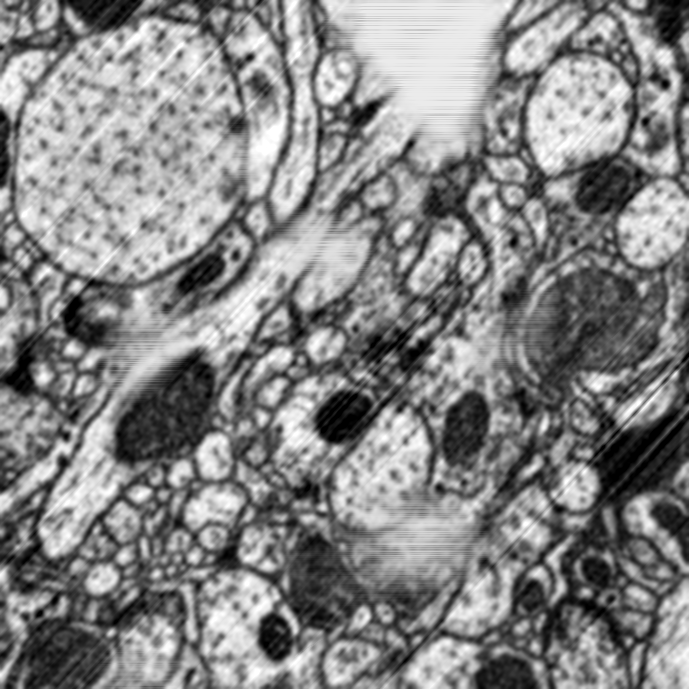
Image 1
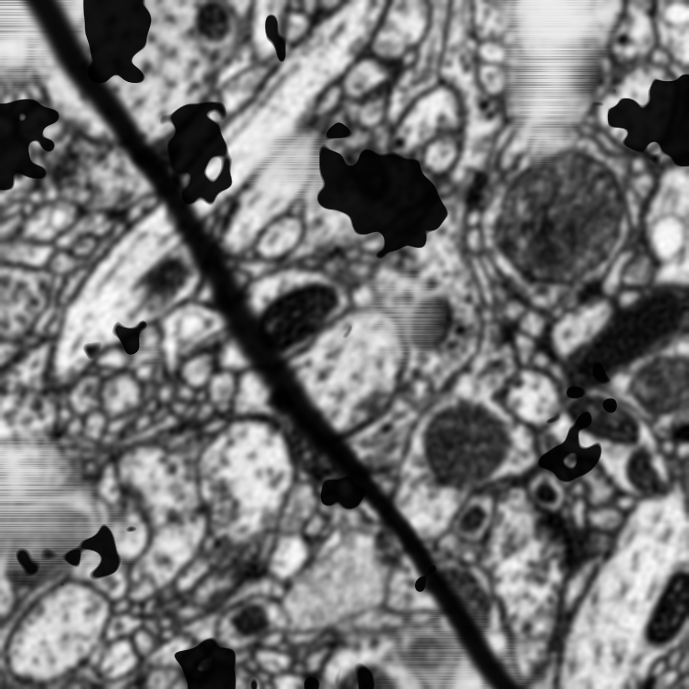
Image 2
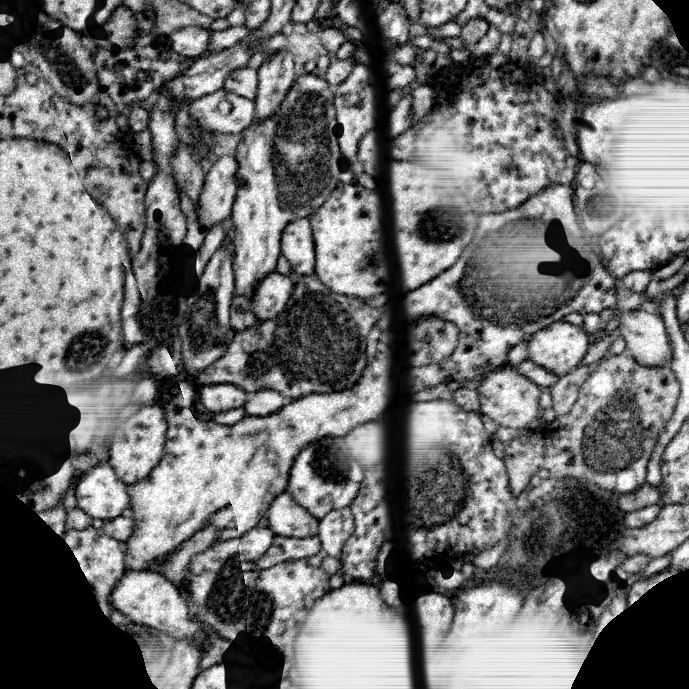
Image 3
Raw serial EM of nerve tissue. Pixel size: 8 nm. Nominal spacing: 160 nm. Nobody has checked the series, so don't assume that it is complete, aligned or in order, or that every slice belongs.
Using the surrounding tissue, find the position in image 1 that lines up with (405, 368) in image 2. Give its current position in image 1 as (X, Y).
(439, 482)

